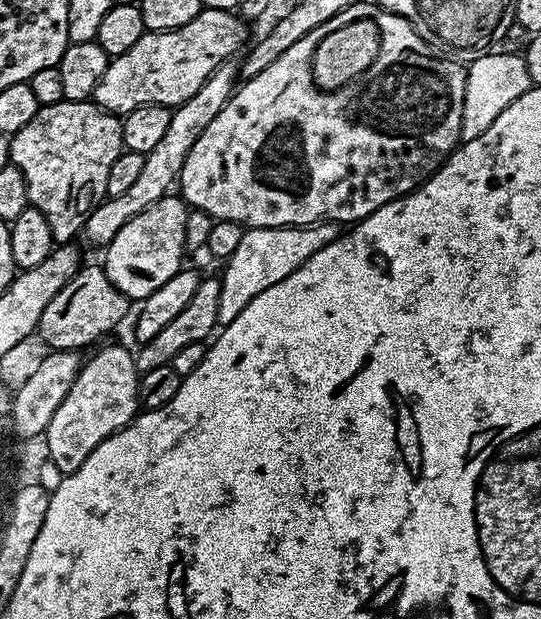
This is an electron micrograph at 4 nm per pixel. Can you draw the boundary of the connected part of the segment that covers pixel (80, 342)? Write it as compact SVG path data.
M81 266L76 276L42 309L38 334L42 341L53 351L74 351L91 348L95 339L108 335L128 315L130 300L106 277L103 266Z

